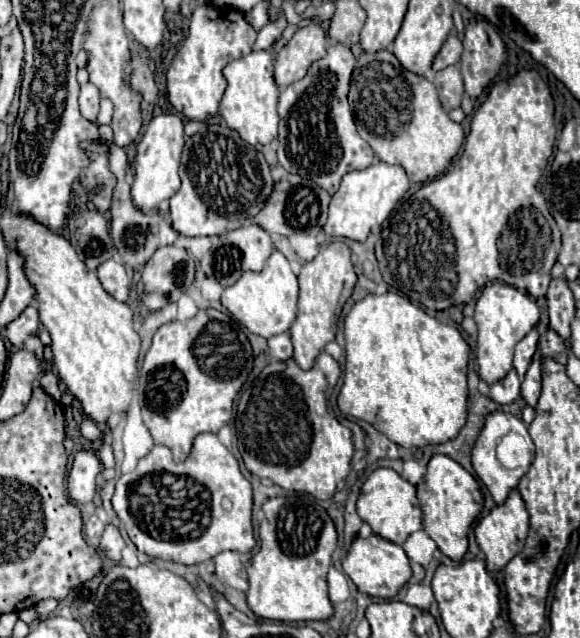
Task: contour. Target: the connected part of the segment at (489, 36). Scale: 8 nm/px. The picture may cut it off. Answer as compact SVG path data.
M476 20L466 26L460 72L466 94L478 98L506 60L506 48L492 24Z

